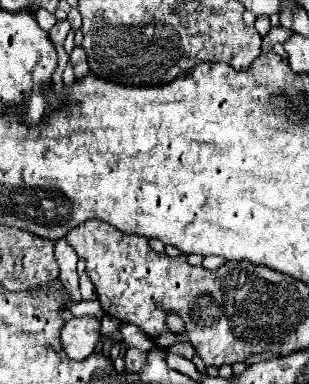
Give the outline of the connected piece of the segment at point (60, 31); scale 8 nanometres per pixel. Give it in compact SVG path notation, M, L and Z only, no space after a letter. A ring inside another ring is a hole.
M68 20L56 22L56 24L52 26L52 30L50 30L50 40L52 40L54 44L64 44L68 30L70 30L70 22L68 22Z

